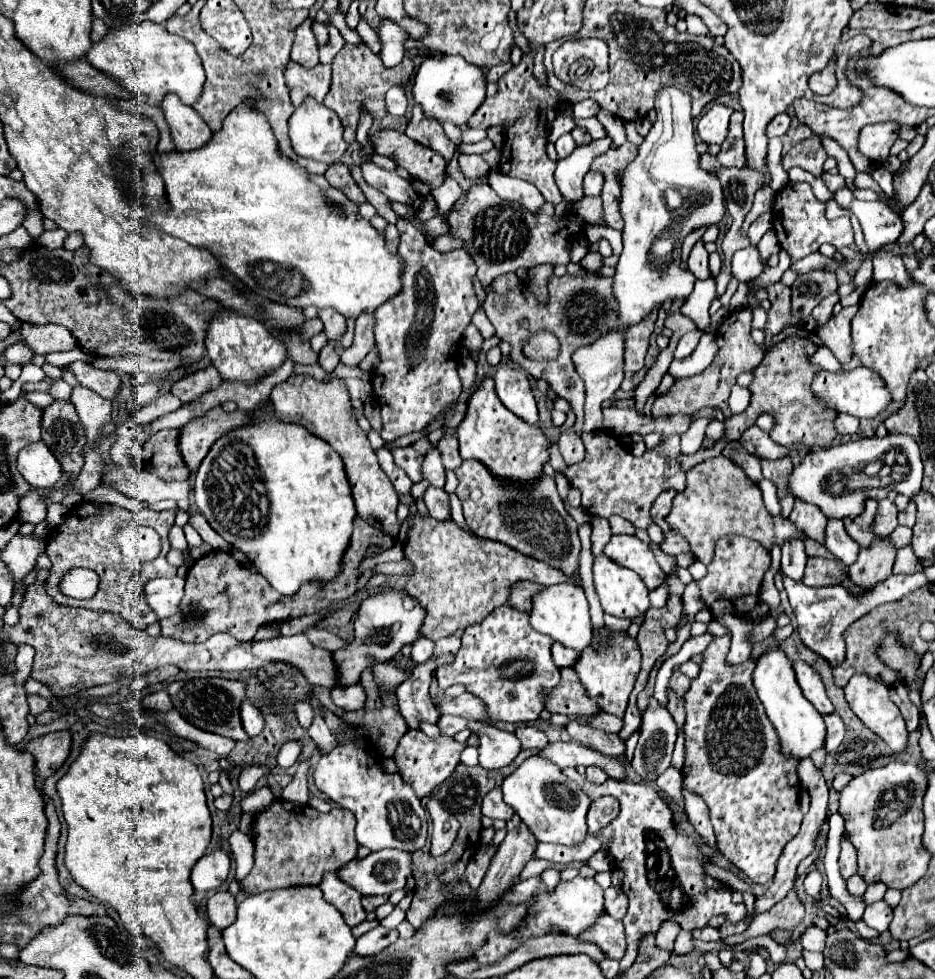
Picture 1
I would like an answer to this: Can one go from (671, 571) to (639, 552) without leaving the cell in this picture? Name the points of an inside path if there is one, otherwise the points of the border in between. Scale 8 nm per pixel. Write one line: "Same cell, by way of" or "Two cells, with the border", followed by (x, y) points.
Two cells, with the border (649, 545), (657, 564), (663, 569), (666, 577)

